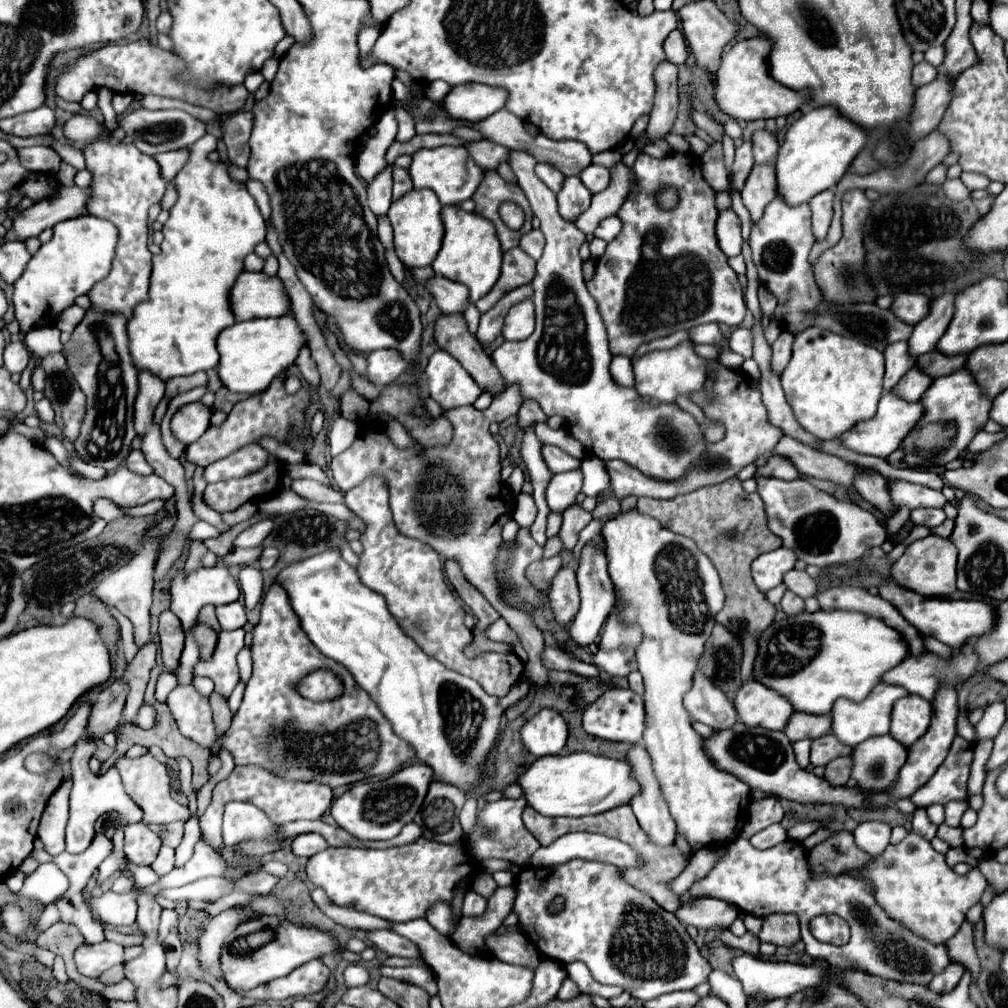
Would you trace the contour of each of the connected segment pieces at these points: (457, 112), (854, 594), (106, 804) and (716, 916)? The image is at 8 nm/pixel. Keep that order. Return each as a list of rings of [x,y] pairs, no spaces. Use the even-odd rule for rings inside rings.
[[[461,84],[451,88],[443,104],[453,118],[477,122],[501,110],[505,106],[505,100],[505,88],[491,88],[487,84]]]
[[[835,586],[835,588],[827,588],[819,592],[817,600],[821,604],[821,610],[855,610],[855,612],[879,618],[907,638],[911,654],[921,654],[925,650],[919,632],[897,612],[897,608],[893,608],[881,596],[871,596],[865,588]]]
[[[79,740],[71,758],[71,766],[73,766],[73,788],[71,788],[71,806],[69,806],[69,822],[67,822],[67,852],[71,854],[79,854],[83,850],[89,848],[89,844],[93,842],[95,830],[93,824],[95,820],[103,814],[103,812],[121,812],[123,820],[127,824],[131,822],[141,822],[143,812],[141,808],[125,794],[123,784],[111,784],[107,778],[111,778],[109,774],[97,776],[91,774],[89,770],[89,758],[95,754],[95,740]]]
[[[701,898],[685,902],[675,914],[683,924],[693,924],[697,928],[711,928],[711,926],[727,928],[737,918],[737,908],[729,906],[729,902]]]

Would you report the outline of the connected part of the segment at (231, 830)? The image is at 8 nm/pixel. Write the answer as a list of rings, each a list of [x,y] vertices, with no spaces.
[[[229,802],[223,814],[223,844],[233,846],[249,838],[265,838],[275,832],[271,820],[253,804]]]

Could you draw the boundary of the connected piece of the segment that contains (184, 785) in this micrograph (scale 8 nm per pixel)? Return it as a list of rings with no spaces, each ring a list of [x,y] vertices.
[[[180,757],[176,759],[179,769],[179,780],[181,785],[181,791],[187,796],[189,800],[189,810],[191,812],[190,818],[197,816],[197,799],[194,792],[191,779],[192,779],[192,766],[188,759]]]

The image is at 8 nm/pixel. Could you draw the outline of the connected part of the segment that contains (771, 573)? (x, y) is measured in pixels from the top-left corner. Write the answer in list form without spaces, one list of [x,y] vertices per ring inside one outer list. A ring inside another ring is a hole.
[[[785,546],[761,554],[751,566],[757,588],[761,592],[767,592],[779,586],[783,580],[783,572],[789,572],[795,566],[795,562],[797,562],[797,554]]]

